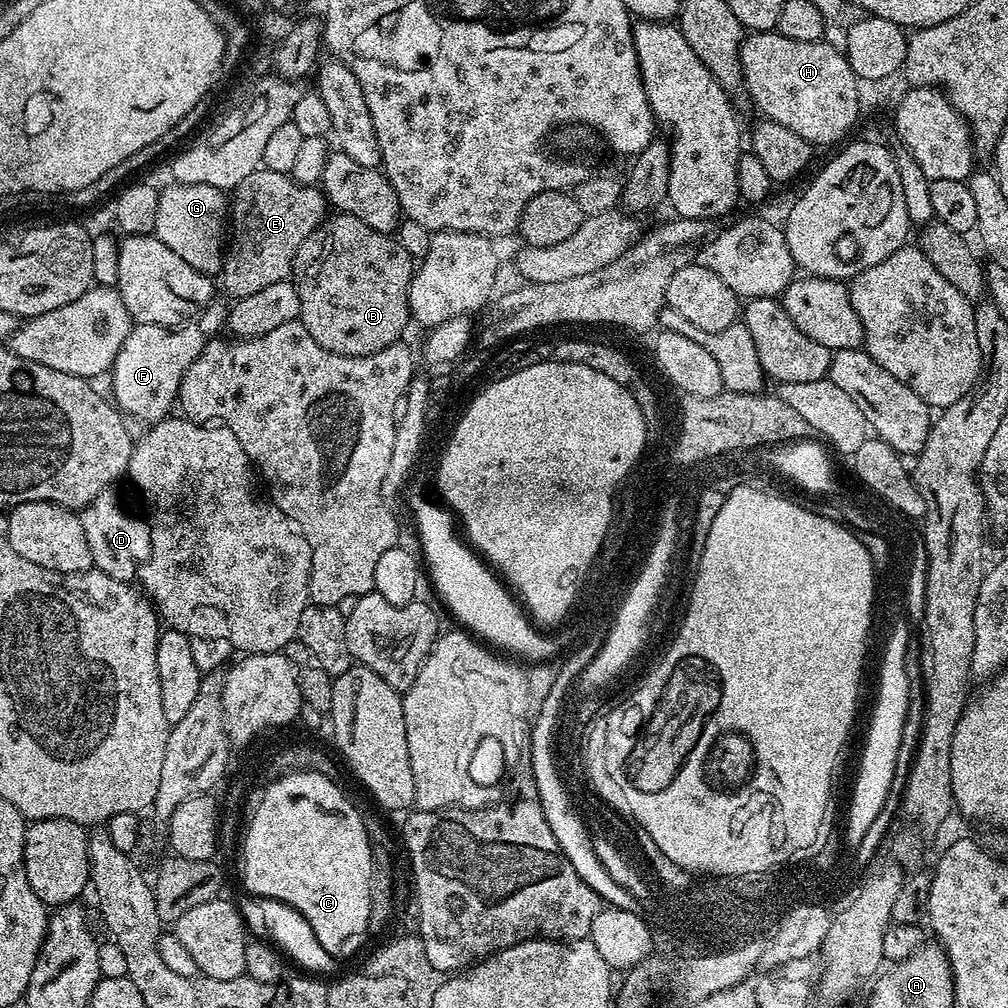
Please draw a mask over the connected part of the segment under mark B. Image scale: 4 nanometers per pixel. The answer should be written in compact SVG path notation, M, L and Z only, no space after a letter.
M336 212L329 215L312 231L310 238L306 238L306 242L302 242L302 246L298 246L298 254L294 254L290 279L298 290L300 324L306 326L310 338L314 338L314 342L318 342L318 346L322 346L334 354L342 354L343 356L369 356L370 354L378 354L378 350L386 350L390 345L397 343L403 337L400 335L403 334L404 327L410 324L408 291L410 290L413 271L413 258L410 254L406 254L406 250L402 250L402 246L396 240L395 235L374 230L372 227L366 226L366 222L362 222L345 212Z

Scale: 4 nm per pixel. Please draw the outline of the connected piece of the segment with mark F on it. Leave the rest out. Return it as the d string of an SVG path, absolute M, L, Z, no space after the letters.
M213 302L195 317L191 322L185 322L175 328L163 328L157 324L136 324L132 333L126 338L122 350L118 350L118 358L112 363L110 369L113 376L113 397L115 407L121 413L133 416L136 420L148 420L155 422L163 420L169 415L168 412L177 403L180 395L180 383L194 358L202 354L202 350L208 345L209 340L217 335L219 328L223 329L226 324L226 308L219 302Z

